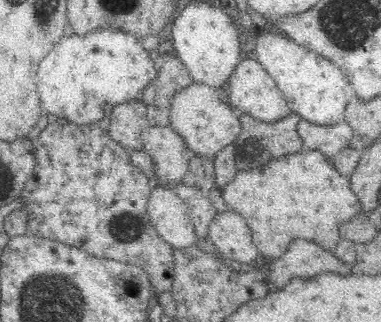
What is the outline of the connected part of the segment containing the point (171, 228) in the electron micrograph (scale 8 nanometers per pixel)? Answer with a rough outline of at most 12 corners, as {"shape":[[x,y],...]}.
{"shape":[[154,185],[151,227],[173,248],[197,241],[188,206],[172,187]]}

